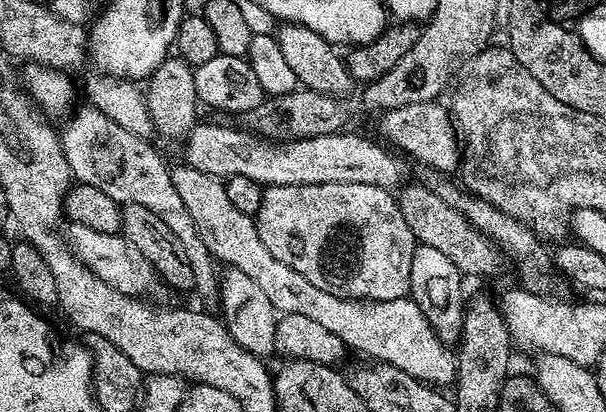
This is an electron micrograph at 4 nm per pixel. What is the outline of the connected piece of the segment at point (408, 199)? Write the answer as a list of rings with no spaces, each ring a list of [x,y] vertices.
[[[414,180],[414,183],[403,185],[396,194],[400,212],[404,212],[404,220],[408,228],[412,228],[412,236],[419,246],[436,248],[436,252],[448,256],[452,264],[463,276],[470,274],[494,274],[504,263],[504,255],[489,238],[484,237],[479,230],[462,215],[456,208],[444,204],[436,192],[432,192],[421,181]]]

